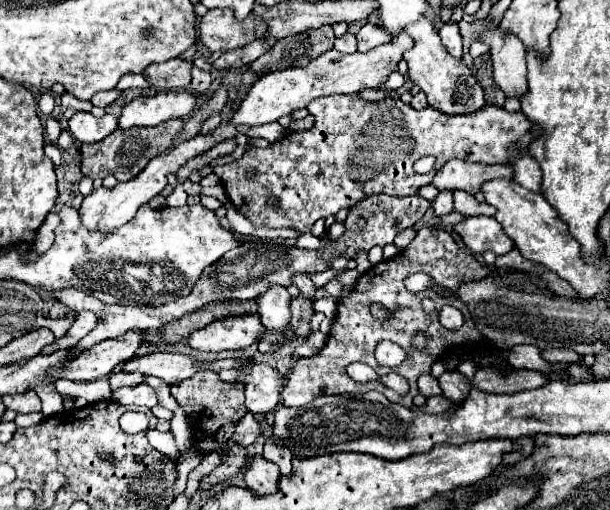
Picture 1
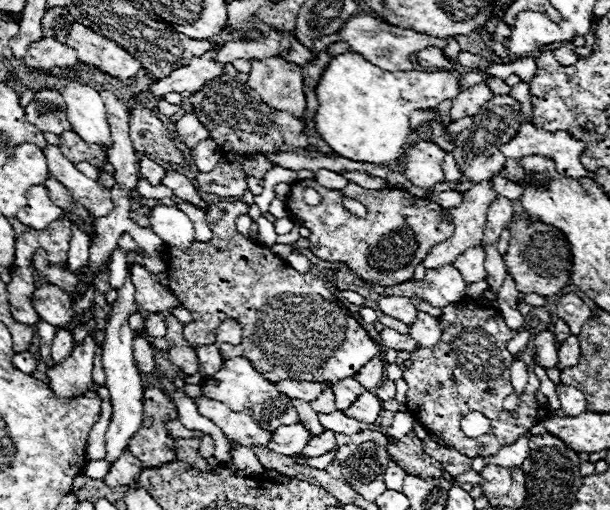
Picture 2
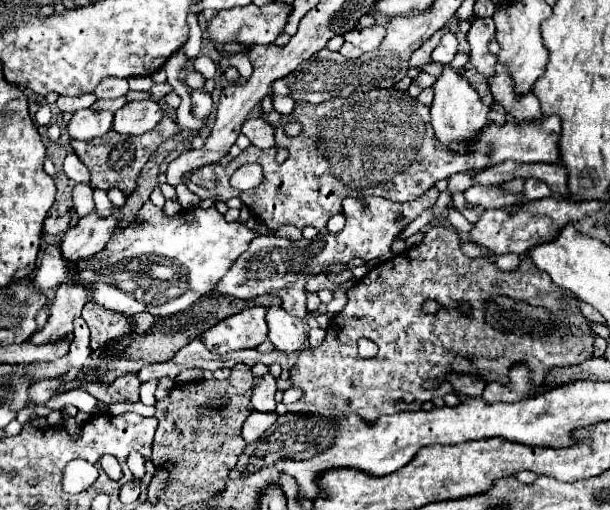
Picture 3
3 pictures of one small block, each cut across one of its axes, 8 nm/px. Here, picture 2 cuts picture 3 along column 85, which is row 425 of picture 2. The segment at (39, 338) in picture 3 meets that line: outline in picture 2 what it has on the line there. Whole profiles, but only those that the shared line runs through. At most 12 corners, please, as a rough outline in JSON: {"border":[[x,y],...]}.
{"border":[[304,422],[276,428],[268,448],[292,456],[302,452],[310,434]]}

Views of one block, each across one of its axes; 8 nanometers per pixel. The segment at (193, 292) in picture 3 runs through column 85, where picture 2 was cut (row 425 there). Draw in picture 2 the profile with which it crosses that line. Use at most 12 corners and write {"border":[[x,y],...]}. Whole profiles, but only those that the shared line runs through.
{"border":[[246,358],[226,360],[202,394],[258,426],[298,420],[290,398]]}

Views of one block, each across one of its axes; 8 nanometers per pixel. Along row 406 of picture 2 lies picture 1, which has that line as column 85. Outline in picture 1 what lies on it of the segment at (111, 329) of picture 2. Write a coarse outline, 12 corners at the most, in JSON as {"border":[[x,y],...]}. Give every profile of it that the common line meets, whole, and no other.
{"border":[[76,112],[68,130],[76,142],[100,142],[118,118]]}

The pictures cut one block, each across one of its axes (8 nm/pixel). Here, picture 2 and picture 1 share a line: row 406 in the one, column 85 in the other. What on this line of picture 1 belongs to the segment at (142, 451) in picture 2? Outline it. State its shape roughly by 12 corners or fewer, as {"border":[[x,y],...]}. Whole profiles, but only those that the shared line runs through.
{"border":[[184,122],[118,128],[82,144],[80,170],[92,180],[128,182],[170,148]]}

